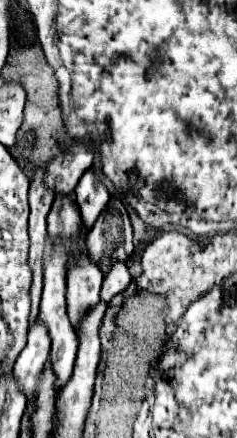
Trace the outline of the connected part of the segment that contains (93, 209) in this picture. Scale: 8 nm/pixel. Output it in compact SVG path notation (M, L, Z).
M87 169L85 175L81 177L79 185L75 187L75 201L81 211L81 219L87 227L93 227L95 219L99 213L105 209L109 201L109 191L107 187L97 179L93 169Z

